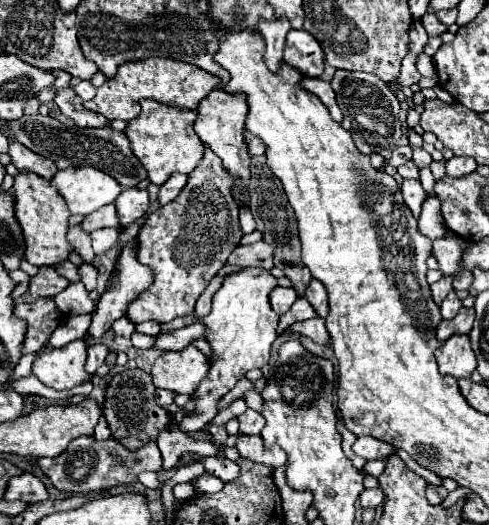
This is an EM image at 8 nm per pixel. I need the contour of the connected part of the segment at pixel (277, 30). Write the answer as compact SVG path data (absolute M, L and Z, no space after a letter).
M276 18L274 22L268 22L268 20L258 22L258 30L262 32L262 36L266 40L264 60L270 70L278 70L278 66L284 62L282 60L284 40L286 40L286 34L290 32L290 28L292 26L290 26L290 22L286 22L286 18Z

